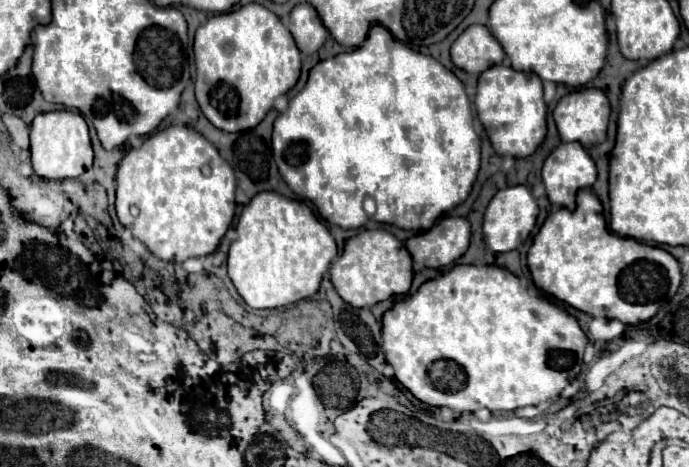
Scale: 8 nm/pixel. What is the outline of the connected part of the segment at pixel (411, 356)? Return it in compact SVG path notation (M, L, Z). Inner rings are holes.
M454 266L440 278L424 282L416 294L396 300L394 308L382 318L380 345L388 364L392 364L396 372L396 380L424 404L448 406L456 412L474 412L480 408L488 408L490 412L512 412L520 406L554 402L580 374L588 340L574 316L554 306L541 294L522 287L525 285L522 286L519 277L500 266ZM442 358L454 360L466 372L466 384L456 388L456 394L446 392L448 400L444 400L444 392L434 388L428 376L428 366Z

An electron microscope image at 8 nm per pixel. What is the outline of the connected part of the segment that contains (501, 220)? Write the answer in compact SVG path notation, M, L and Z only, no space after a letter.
M510 186L490 200L484 214L484 240L494 252L510 252L518 248L532 232L538 216L538 204L528 186Z

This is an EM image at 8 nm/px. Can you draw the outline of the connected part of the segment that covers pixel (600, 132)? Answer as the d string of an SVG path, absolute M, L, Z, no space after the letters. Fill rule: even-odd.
M582 88L566 94L554 108L554 120L562 142L580 142L586 150L606 140L606 128L610 118L610 102L600 88Z

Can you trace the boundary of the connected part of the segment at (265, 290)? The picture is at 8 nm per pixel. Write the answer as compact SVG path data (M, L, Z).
M258 192L244 206L236 234L228 252L228 276L246 305L257 310L290 306L314 296L336 256L336 242L314 210L278 192Z

